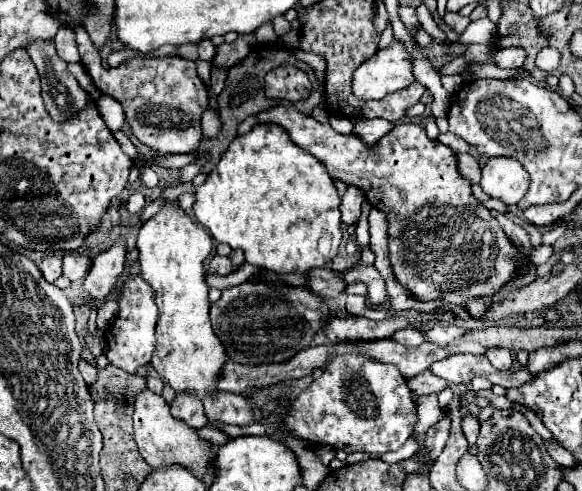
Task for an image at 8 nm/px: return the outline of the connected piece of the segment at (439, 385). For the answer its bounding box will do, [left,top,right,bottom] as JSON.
[408,370,448,396]

